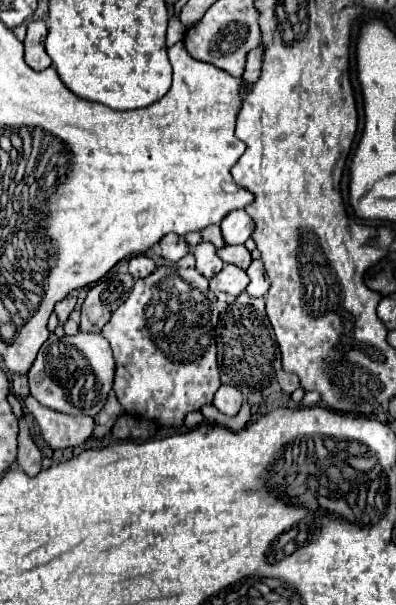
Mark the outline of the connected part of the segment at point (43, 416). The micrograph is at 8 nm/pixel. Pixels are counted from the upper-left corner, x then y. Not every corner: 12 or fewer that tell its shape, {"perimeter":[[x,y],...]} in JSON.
{"perimeter":[[24,406],[40,424],[54,450],[74,448],[92,434],[90,416],[68,416],[40,406]]}

